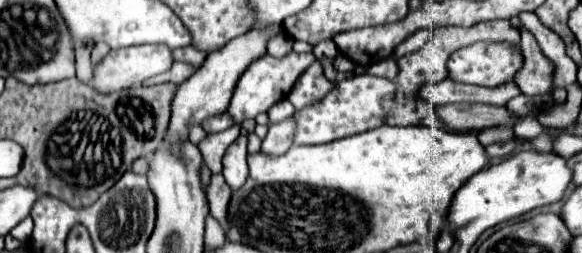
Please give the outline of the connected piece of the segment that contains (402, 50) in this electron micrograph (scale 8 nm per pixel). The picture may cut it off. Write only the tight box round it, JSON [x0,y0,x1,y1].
[394,31,432,59]

